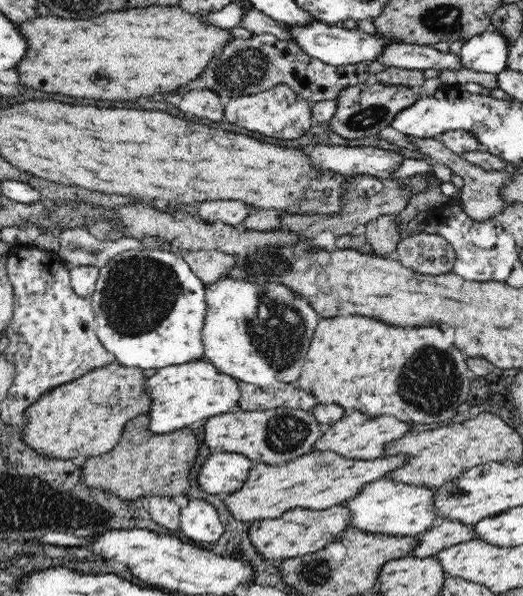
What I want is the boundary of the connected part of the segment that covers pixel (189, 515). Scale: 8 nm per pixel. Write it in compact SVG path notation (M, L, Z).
M204 499L189 501L180 510L180 530L200 547L217 544L225 530L215 508Z

